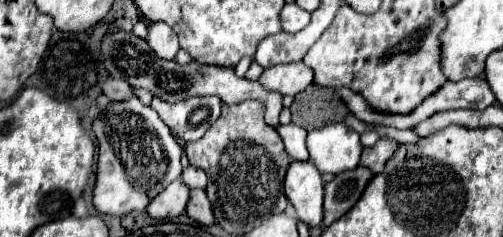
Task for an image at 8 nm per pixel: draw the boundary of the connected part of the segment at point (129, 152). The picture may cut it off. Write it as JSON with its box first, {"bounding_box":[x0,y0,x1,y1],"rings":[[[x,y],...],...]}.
{"bounding_box":[92,97,182,217],"rings":[[[138,97],[110,101],[92,121],[92,131],[98,141],[94,207],[100,213],[124,217],[132,211],[144,211],[160,191],[180,177],[182,147],[176,143],[158,113],[140,103]]]}

